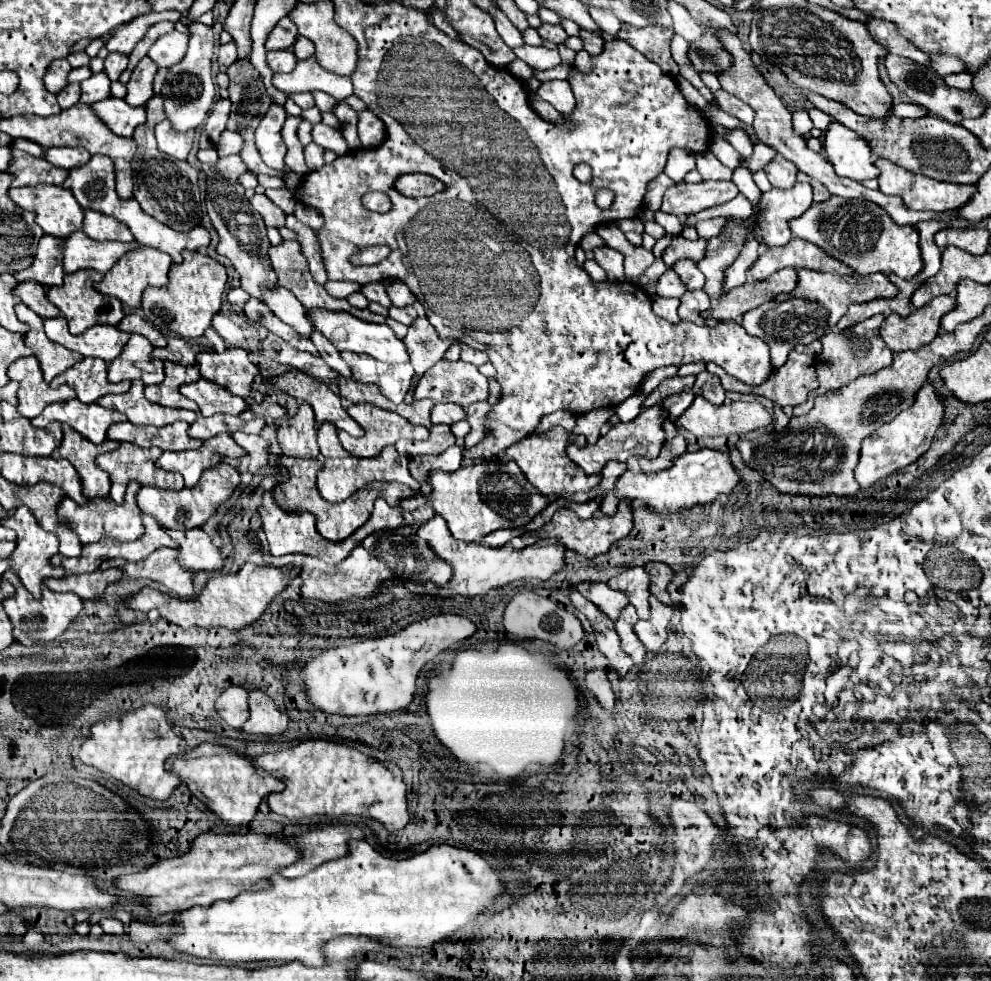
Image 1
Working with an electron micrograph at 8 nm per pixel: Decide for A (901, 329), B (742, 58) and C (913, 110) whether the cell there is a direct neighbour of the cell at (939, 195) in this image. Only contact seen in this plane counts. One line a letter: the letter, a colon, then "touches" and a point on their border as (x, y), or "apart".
A: apart
B: touches (911, 208)
C: apart

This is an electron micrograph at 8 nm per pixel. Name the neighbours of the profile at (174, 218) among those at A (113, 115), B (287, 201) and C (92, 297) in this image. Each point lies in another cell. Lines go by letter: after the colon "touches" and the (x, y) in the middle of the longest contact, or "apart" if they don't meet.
A: touches (141, 125)
B: apart
C: apart

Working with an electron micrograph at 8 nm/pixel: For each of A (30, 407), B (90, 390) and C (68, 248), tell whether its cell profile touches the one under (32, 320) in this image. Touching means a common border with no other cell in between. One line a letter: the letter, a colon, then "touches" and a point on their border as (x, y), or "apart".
A: touches (41, 369)
B: touches (65, 370)
C: apart

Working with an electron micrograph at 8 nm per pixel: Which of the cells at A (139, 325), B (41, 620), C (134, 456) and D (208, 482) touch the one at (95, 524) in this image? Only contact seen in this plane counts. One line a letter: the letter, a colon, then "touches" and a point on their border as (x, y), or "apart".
A: apart
B: apart
C: touches (125, 492)
D: touches (137, 502)

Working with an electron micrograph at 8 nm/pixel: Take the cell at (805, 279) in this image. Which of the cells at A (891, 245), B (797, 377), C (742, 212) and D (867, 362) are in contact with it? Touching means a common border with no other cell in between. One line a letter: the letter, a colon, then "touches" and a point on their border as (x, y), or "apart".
A: touches (872, 273)
B: touches (786, 359)
C: apart
D: touches (827, 332)

